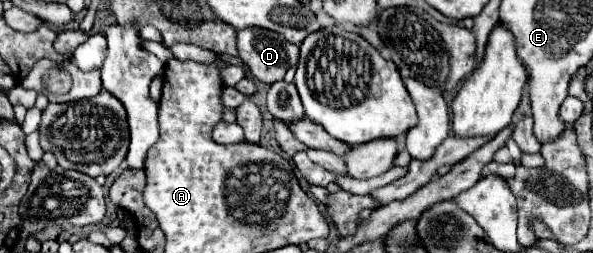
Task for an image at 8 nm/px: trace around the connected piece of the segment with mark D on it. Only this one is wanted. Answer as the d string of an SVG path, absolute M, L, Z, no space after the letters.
M267 29L237 31L237 49L251 75L265 85L283 81L287 69L299 57L297 45L289 45L285 37Z

